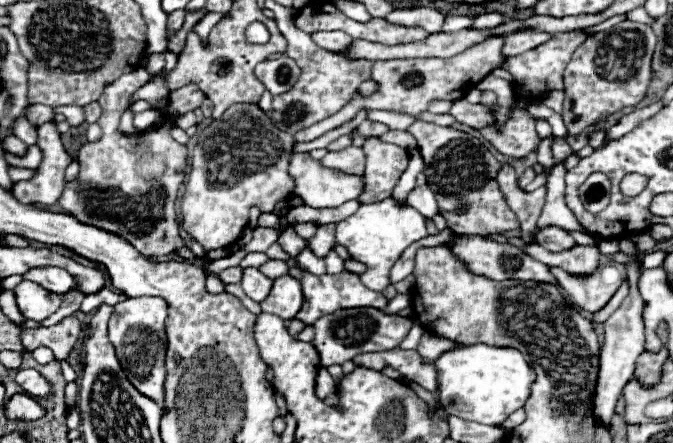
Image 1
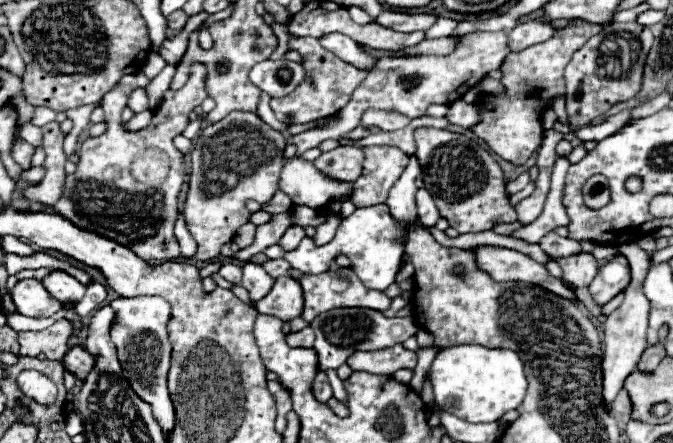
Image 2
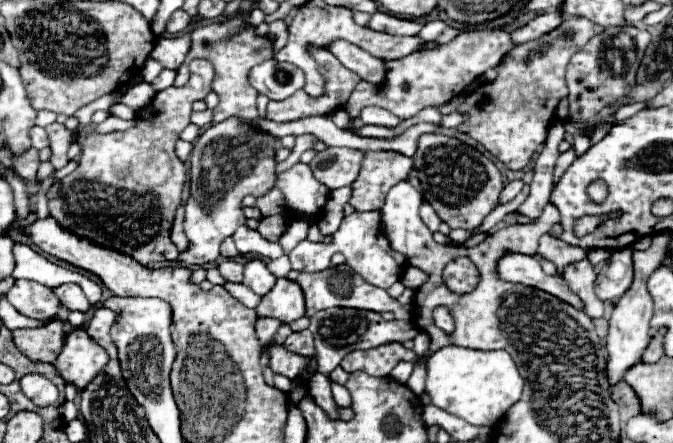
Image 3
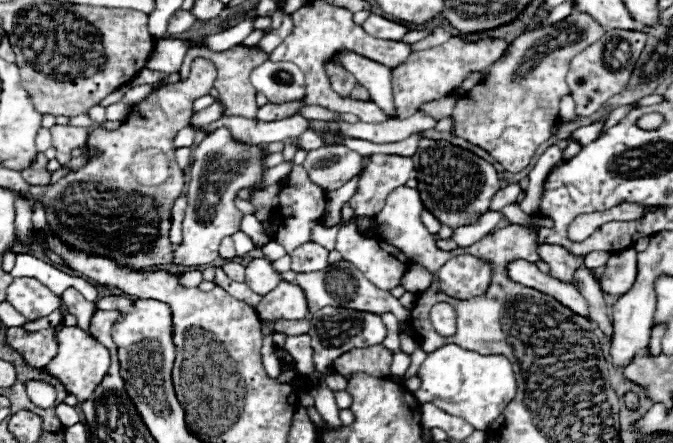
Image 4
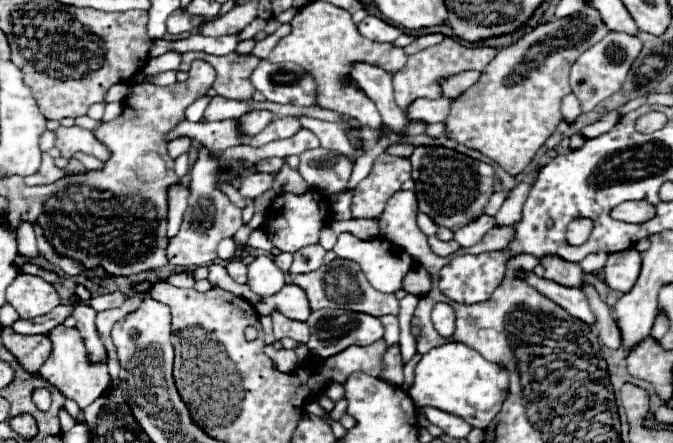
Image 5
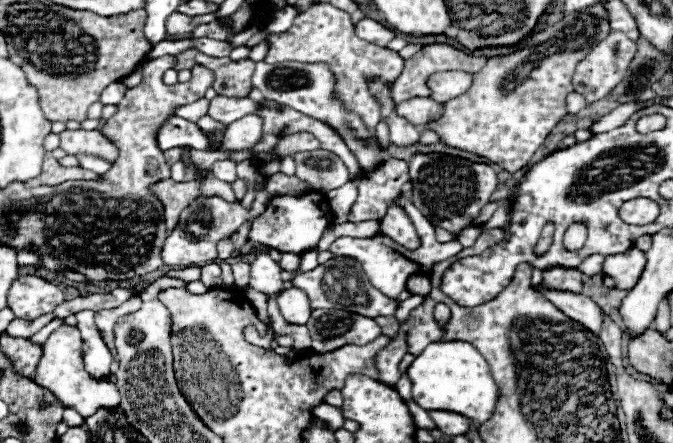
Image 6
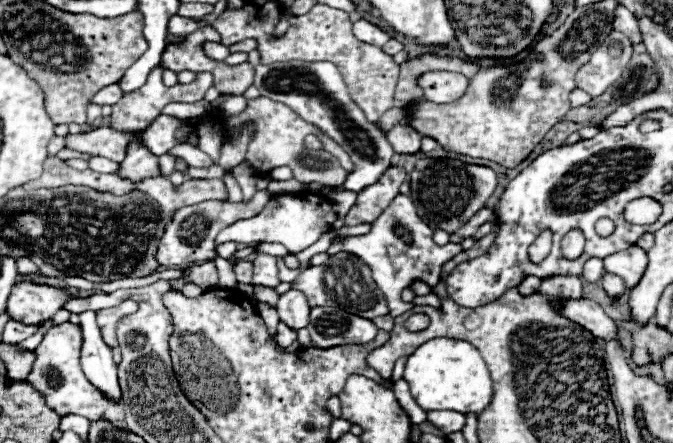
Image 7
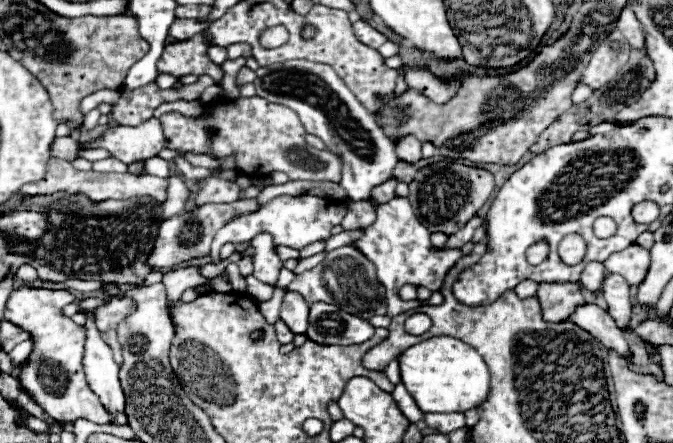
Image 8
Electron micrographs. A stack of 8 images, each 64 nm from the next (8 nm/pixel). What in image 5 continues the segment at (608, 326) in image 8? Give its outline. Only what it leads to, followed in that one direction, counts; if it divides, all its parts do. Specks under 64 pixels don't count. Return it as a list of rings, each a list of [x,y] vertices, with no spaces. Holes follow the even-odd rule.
[[[532,270],[530,272],[518,272],[518,276],[522,280],[526,280],[532,288],[536,288],[540,294],[548,296],[550,300],[556,300],[556,304],[560,304],[564,310],[572,312],[572,316],[584,320],[586,324],[596,322],[596,318],[594,318],[594,314],[590,310],[590,304],[588,304],[588,300],[586,300],[582,290],[556,284],[554,280],[548,280],[544,276],[536,276]]]

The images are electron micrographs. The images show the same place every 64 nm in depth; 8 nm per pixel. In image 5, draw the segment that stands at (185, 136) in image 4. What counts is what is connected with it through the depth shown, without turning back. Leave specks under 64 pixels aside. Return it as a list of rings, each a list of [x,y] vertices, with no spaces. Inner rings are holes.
[[[176,138],[176,140],[172,140],[172,142],[168,144],[168,154],[172,154],[172,156],[176,158],[176,156],[180,156],[182,152],[186,152],[186,150],[190,148],[190,144],[192,144],[190,138],[180,138],[180,140]]]

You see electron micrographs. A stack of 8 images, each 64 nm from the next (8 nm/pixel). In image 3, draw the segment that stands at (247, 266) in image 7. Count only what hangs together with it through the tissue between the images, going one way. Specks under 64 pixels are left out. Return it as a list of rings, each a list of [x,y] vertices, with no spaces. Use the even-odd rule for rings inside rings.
[[[222,262],[218,266],[218,270],[220,270],[222,278],[228,280],[228,282],[238,282],[238,284],[242,282],[242,270],[244,270],[242,264],[238,264],[238,262]]]

